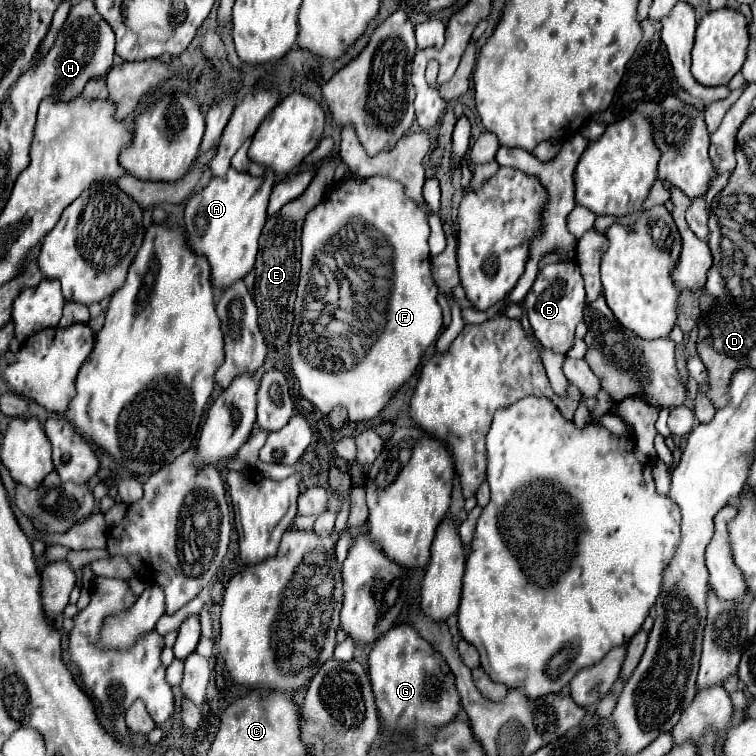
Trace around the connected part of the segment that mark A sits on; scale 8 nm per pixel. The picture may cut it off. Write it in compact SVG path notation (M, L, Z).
M229 170L225 178L211 178L209 186L185 204L185 234L187 246L209 260L211 282L217 294L229 284L243 280L255 266L259 250L259 236L267 220L267 200L273 188L273 172L267 170L263 178L245 172Z

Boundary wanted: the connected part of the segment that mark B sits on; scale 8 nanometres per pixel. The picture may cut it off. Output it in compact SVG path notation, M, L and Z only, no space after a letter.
M551 262L545 264L531 290L523 298L523 306L527 310L529 322L537 334L537 338L543 342L543 346L565 354L575 338L575 328L583 320L583 306L585 306L585 288L583 288L583 276L577 262Z

